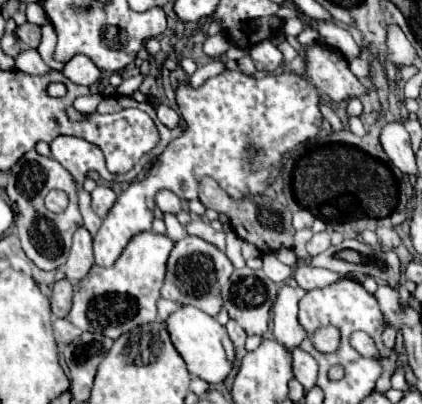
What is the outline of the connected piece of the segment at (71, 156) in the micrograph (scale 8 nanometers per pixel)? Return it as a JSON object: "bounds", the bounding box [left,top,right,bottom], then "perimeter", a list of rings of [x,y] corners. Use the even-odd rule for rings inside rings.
{"bounds":[51,136,139,186],"perimeter":[[[57,136],[51,144],[51,156],[63,166],[67,168],[73,178],[77,180],[77,184],[81,186],[85,180],[85,174],[95,170],[99,172],[99,176],[107,182],[133,182],[137,178],[139,164],[133,170],[133,176],[117,176],[111,174],[105,168],[105,158],[99,146],[83,140],[83,138],[75,138],[75,136]]]}

